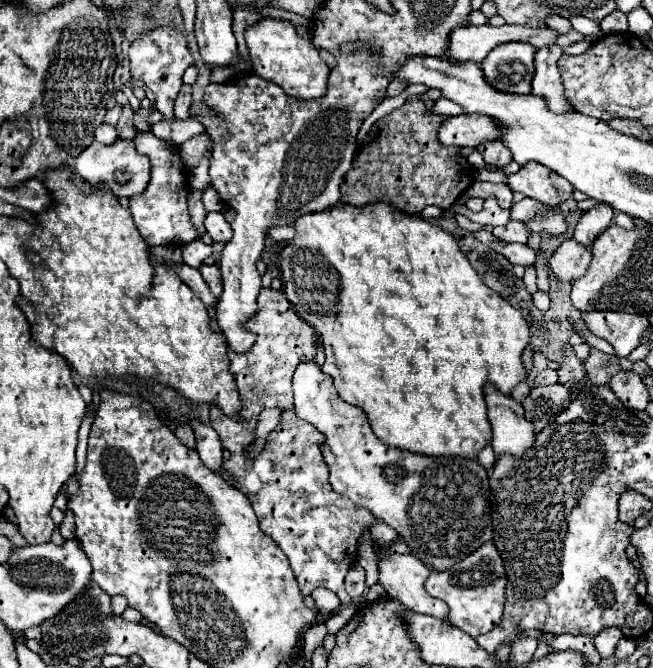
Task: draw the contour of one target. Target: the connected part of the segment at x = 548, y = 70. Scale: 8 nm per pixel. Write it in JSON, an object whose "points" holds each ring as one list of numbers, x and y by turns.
{"points":[[560,46,540,48,536,52,536,74,532,80,532,94,544,96,546,104,552,112,572,112,574,108,564,98,564,86,560,80,560,72,556,68,556,60,562,56]]}

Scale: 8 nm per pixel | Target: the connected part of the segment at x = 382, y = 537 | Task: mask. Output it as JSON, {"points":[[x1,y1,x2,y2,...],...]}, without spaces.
{"points":[[376,520,370,528,370,534,372,534,372,540,376,546,388,546,388,544,396,542,396,538,398,538,398,532,394,528,388,528,388,524,384,524,384,520]]}

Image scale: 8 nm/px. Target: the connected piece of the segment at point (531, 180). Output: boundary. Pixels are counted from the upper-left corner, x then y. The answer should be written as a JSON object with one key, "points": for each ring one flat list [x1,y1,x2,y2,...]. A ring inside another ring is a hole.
{"points":[[538,162,526,164,520,168,520,172,508,176,508,186,512,192,522,192,524,196,536,198,546,206,558,206,574,192,572,184]]}

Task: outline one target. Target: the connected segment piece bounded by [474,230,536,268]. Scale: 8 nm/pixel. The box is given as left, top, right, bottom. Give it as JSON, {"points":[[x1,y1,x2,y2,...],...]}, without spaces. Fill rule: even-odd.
{"points":[[478,230,474,234,480,242,484,242,486,246,490,246,494,252,502,254,510,264,520,264,520,266,536,266,536,252,530,246,524,244,508,244,498,240,492,232,488,230]]}

